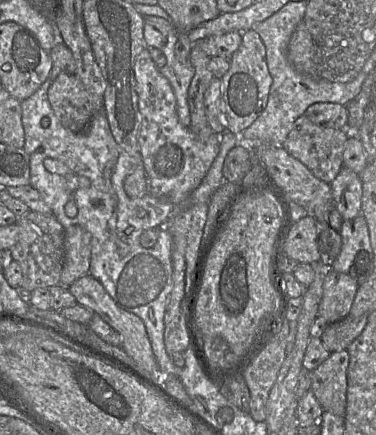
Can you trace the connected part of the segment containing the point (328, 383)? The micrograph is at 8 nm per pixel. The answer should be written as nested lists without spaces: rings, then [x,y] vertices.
[[[347,350],[335,351],[312,372],[311,390],[324,410],[344,417],[346,410]]]

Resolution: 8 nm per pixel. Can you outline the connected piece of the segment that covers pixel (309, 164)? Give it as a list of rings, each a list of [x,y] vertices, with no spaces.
[[[305,114],[296,119],[282,147],[301,161],[318,179],[330,184],[343,167],[343,152],[348,139],[346,129],[322,127]]]

